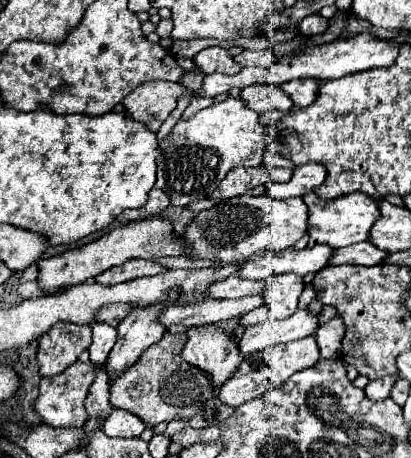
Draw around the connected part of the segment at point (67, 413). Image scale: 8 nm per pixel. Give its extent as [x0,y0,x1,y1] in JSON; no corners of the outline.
[34,362,96,428]

